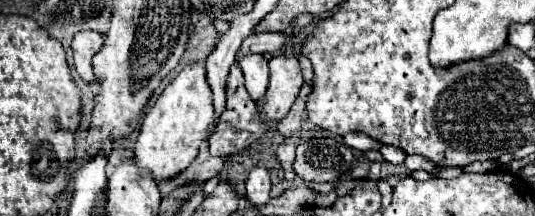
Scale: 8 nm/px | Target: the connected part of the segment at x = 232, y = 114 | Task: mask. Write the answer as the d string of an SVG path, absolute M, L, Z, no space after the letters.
M233 64L233 68L229 70L227 82L225 82L225 94L227 94L227 102L225 102L225 110L219 116L217 124L215 124L215 132L209 138L209 154L211 156L233 156L233 154L243 154L247 150L247 146L251 146L253 142L257 142L265 132L269 132L269 124L263 122L261 112L257 110L257 104L249 98L247 90L245 90L245 80L243 80L243 72L237 64Z

